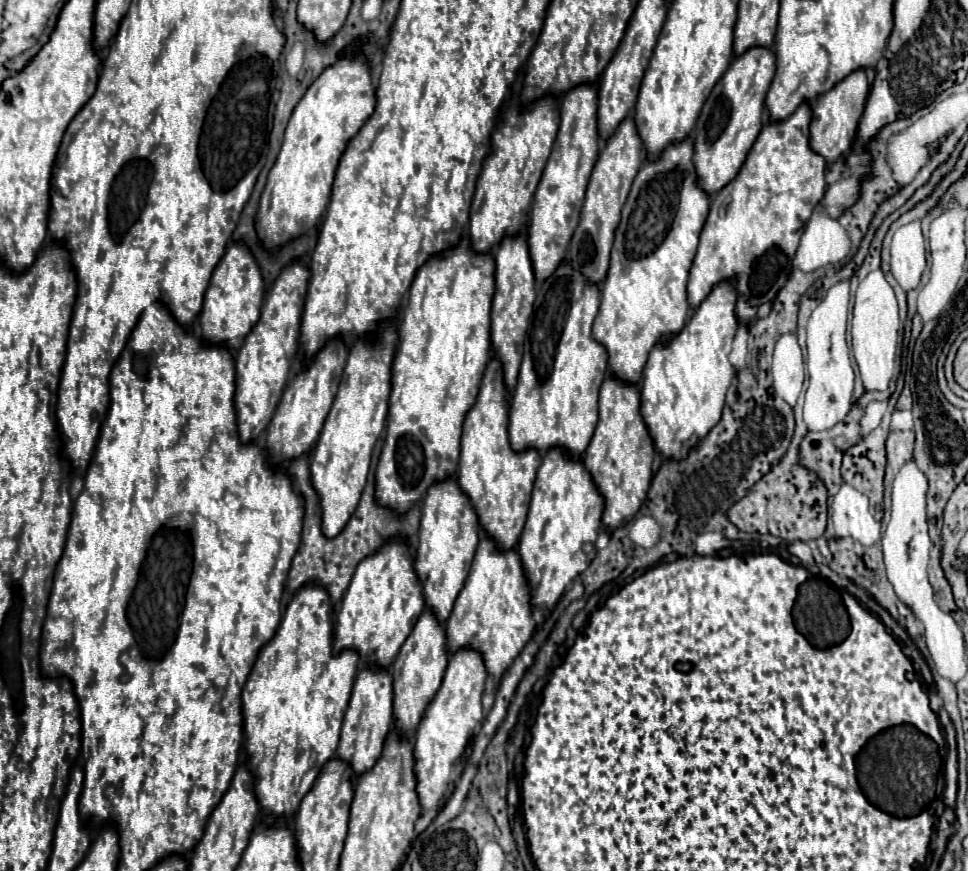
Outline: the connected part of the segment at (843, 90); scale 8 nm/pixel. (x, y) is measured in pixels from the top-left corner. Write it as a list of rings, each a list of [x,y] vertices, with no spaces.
[[[862,69],[850,73],[832,91],[828,91],[816,99],[816,105],[812,109],[812,121],[810,121],[810,147],[814,153],[818,153],[826,159],[828,167],[832,167],[836,161],[840,161],[846,155],[846,151],[852,147],[852,139],[856,135],[858,121],[864,113],[866,99],[868,99],[868,81],[866,81],[866,73]]]

